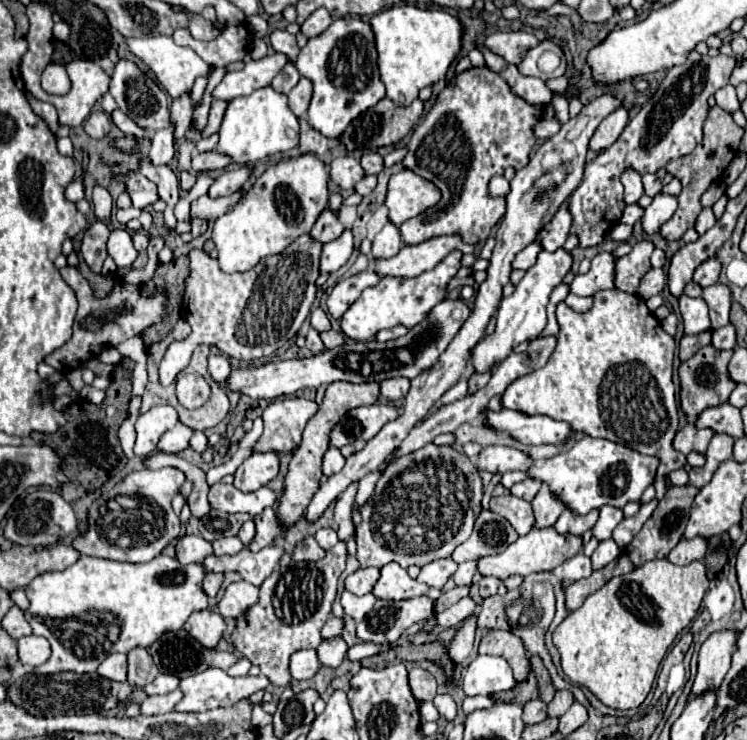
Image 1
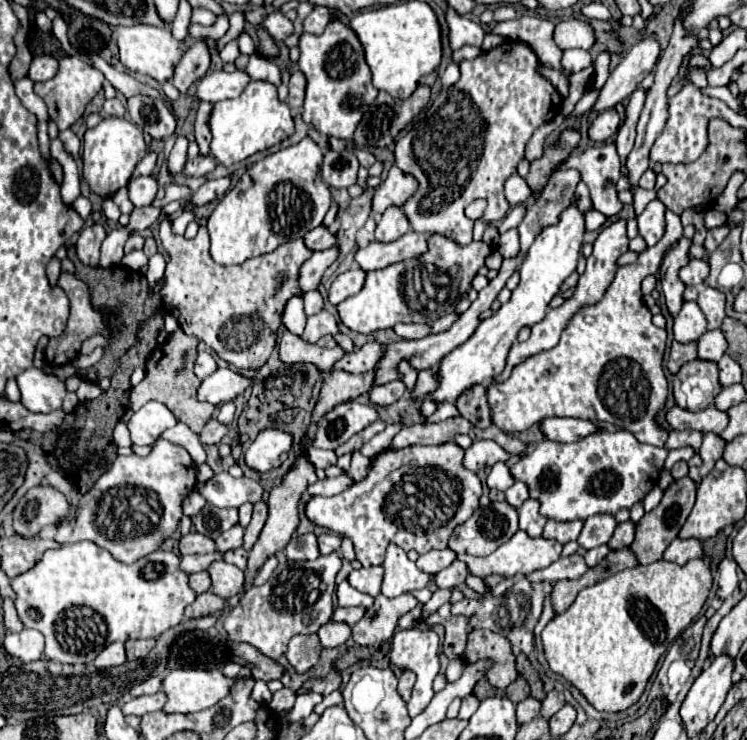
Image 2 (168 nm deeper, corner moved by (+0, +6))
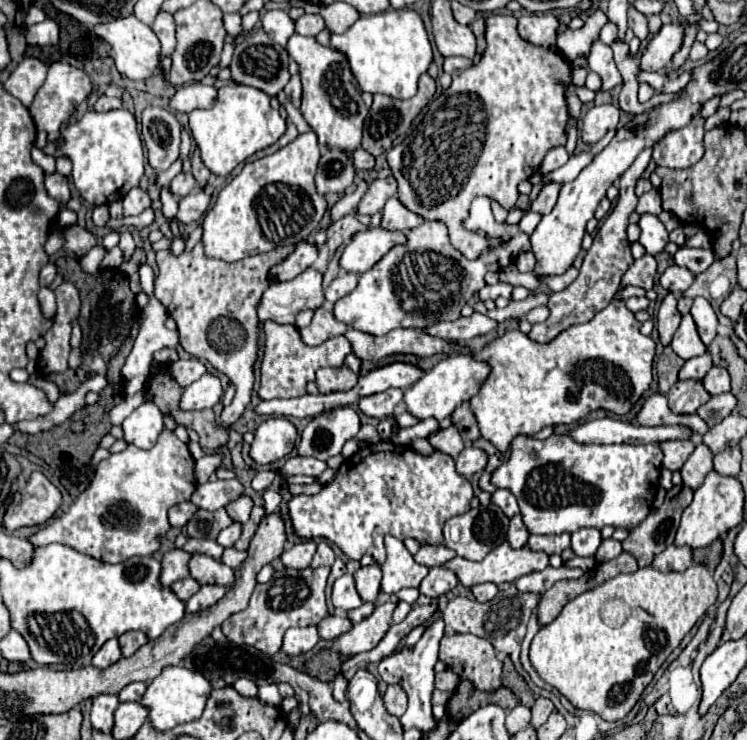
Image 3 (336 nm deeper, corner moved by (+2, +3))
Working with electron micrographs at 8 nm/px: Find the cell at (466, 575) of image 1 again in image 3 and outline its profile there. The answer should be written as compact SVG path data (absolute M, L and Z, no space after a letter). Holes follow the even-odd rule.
M439 566L439 568L431 568L429 574L423 578L419 592L429 596L429 598L439 598L443 594L447 594L449 590L453 590L459 584L455 572Z

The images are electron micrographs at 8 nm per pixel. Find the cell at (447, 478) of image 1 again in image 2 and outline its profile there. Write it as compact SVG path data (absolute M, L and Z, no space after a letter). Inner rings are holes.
M453 441L441 445L411 445L397 451L385 449L383 453L375 455L371 471L365 479L355 481L335 497L311 497L305 505L305 515L313 525L335 531L341 537L349 537L363 567L381 565L385 559L385 549L391 541L405 551L415 549L419 555L431 549L445 549L453 529L473 515L481 497L479 477L473 471L467 471L461 461L463 449Z

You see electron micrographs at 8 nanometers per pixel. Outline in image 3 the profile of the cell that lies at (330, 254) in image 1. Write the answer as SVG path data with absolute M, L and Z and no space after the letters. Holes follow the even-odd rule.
M307 268L293 280L271 284L259 306L261 322L273 320L295 326L295 318L301 310L319 308L325 302L321 280L323 274L319 270Z

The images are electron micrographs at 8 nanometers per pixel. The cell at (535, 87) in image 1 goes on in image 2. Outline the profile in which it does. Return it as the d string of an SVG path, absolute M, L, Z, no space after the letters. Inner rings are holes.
M447 7L445 17L447 17L447 25L449 25L449 47L451 47L451 51L461 49L463 45L481 47L485 31L481 29L479 23L457 15L451 7Z

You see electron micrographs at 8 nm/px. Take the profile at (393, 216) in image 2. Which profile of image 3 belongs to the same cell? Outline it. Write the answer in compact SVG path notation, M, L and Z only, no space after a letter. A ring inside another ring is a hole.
M389 198L389 202L383 208L383 220L381 220L381 228L385 230L401 230L407 232L415 226L419 226L423 222L421 216L405 210L405 206L401 206L399 198Z

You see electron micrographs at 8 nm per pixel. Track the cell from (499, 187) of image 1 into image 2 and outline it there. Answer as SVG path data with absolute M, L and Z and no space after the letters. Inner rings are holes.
M513 175L505 183L505 197L511 203L511 207L515 207L521 201L527 201L531 197L531 187L527 187L527 181L523 177Z

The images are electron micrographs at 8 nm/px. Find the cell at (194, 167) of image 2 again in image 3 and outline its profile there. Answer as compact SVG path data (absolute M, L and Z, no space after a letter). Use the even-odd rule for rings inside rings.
M181 172L171 180L171 192L175 196L187 196L193 188L197 188L197 180L191 172Z

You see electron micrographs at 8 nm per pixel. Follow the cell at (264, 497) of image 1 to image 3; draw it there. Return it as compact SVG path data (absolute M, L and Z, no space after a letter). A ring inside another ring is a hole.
M209 480L199 484L191 496L191 502L197 508L205 510L219 510L225 508L229 502L243 496L245 488L239 480Z

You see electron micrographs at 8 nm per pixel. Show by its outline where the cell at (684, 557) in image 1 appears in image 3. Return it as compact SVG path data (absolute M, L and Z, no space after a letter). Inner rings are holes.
M673 544L655 556L651 566L661 572L671 572L671 570L685 572L691 564L693 564L693 550L689 546L675 546Z

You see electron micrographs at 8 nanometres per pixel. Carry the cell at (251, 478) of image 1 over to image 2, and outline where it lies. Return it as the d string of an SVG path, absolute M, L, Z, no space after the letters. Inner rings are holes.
M261 429L255 441L251 441L245 453L245 461L251 469L265 473L283 463L291 445L293 445L291 433L281 429Z

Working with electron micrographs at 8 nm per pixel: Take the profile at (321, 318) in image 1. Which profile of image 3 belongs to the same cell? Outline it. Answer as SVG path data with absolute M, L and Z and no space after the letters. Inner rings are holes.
M317 308L311 324L305 328L299 328L299 334L307 346L319 346L333 336L345 334L345 330L347 330L347 326L343 322L335 320L335 316L331 312L327 312L325 308Z

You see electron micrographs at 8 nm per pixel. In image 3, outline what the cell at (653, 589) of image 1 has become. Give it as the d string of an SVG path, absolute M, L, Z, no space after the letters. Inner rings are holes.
M693 564L685 572L659 572L651 566L633 574L619 574L601 586L573 598L561 614L543 626L531 642L531 664L537 674L557 688L567 700L581 710L591 710L607 722L623 720L637 704L645 686L653 680L665 658L679 646L683 636L717 600L717 586L703 564Z

